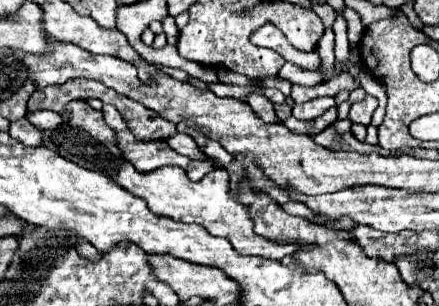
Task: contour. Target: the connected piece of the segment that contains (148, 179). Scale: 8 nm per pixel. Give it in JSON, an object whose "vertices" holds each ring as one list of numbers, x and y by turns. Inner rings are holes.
{"vertices":[[123,163,117,173,113,175,113,181,133,193,135,197,141,197,147,207,161,217,171,217,181,223,197,223,203,225,211,235,225,237,233,249,241,255,259,255,267,259,283,259,287,255,293,255,297,249,303,249,299,243,275,243,265,237,259,237,253,231,253,221,249,219,249,209,235,199,229,197,229,173,221,167,215,167,211,173,207,173,201,181,193,183,185,169,179,167,161,167,151,173,139,173,131,163]]}

